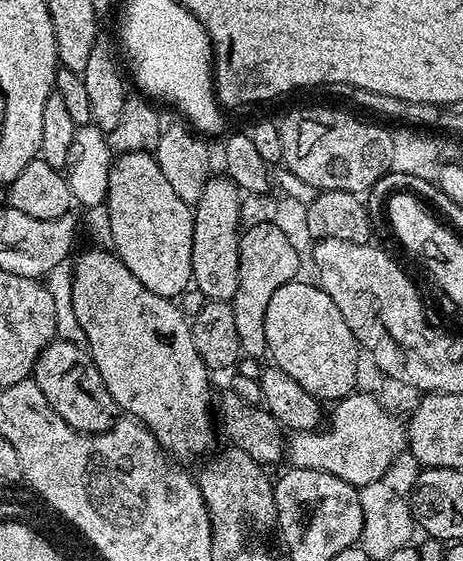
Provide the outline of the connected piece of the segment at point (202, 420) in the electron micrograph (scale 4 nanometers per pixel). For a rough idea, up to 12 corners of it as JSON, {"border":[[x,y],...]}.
{"border":[[112,250],[72,264],[75,317],[126,416],[174,460],[213,443],[187,315]]}

